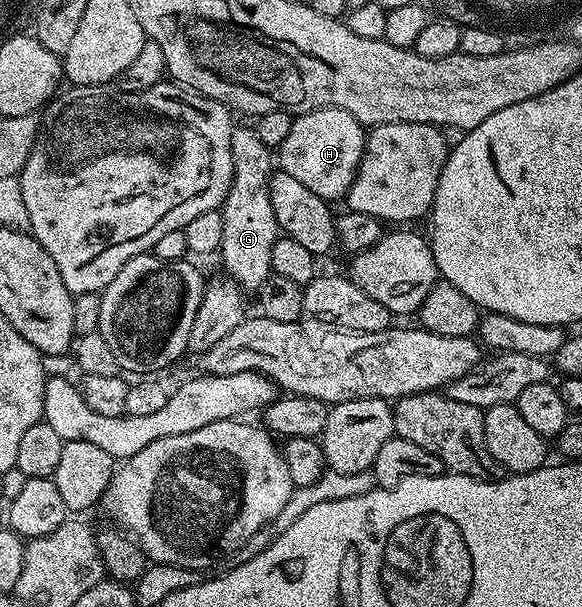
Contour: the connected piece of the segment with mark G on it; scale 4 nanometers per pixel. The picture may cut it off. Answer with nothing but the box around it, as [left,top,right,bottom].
[219,126,279,293]

